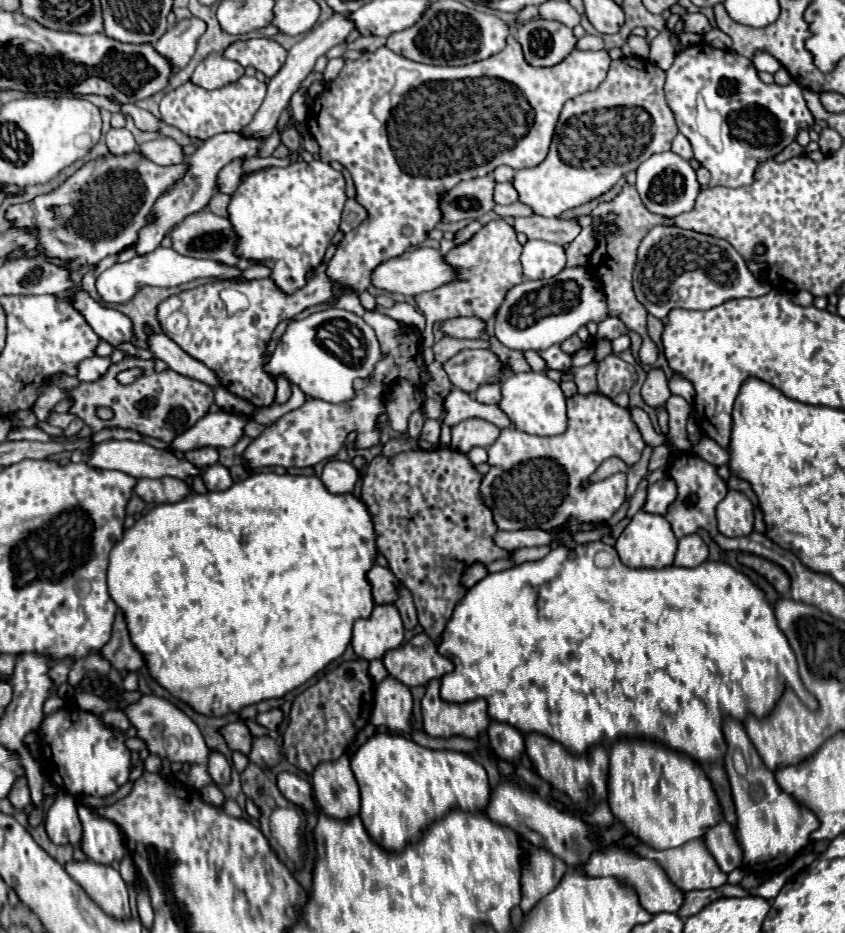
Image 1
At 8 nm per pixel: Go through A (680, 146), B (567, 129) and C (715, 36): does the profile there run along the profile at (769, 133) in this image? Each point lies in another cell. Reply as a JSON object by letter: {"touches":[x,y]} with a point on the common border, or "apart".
{"A":{"touches":[690,144]},"B":{"touches":[668,104]},"C":{"touches":[716,47]}}

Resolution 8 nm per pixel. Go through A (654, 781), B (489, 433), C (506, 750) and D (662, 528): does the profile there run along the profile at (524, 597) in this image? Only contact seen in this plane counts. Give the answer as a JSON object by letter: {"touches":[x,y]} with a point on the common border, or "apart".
{"A":{"touches":[660,743]},"B":"apart","C":{"touches":[509,724]},"D":{"touches":[639,567]}}

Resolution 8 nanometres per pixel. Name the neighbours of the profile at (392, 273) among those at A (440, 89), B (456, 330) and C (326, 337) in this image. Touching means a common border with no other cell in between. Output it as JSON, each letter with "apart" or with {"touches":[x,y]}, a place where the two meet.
{"A":{"touches":[391,259]},"B":"apart","C":"apart"}

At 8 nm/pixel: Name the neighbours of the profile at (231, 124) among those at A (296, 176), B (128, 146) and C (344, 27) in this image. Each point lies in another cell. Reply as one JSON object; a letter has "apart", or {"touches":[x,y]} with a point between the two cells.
{"A":"apart","B":"apart","C":{"touches":[257,109]}}

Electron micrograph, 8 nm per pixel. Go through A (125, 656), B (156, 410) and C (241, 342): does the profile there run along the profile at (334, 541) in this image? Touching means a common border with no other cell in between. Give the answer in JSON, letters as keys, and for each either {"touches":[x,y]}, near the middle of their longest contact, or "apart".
{"A":{"touches":[130,637]},"B":"apart","C":"apart"}

